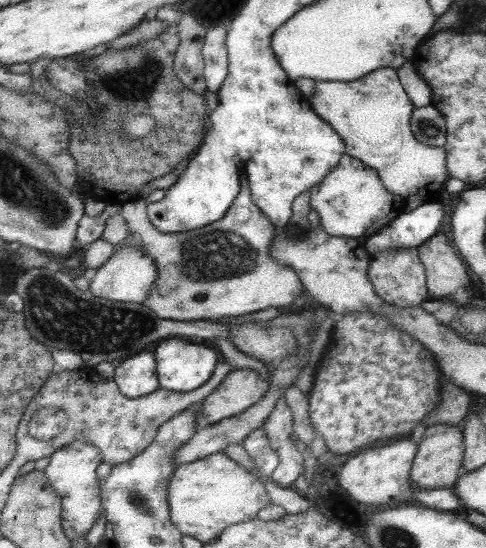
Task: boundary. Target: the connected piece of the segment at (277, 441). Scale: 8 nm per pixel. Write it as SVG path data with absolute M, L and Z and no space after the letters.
M284 393L281 394L261 428L266 432L269 443L278 452L280 459L270 479L287 488L301 474L303 456L301 447L296 445L298 440L293 433L292 412L285 404L284 396Z

